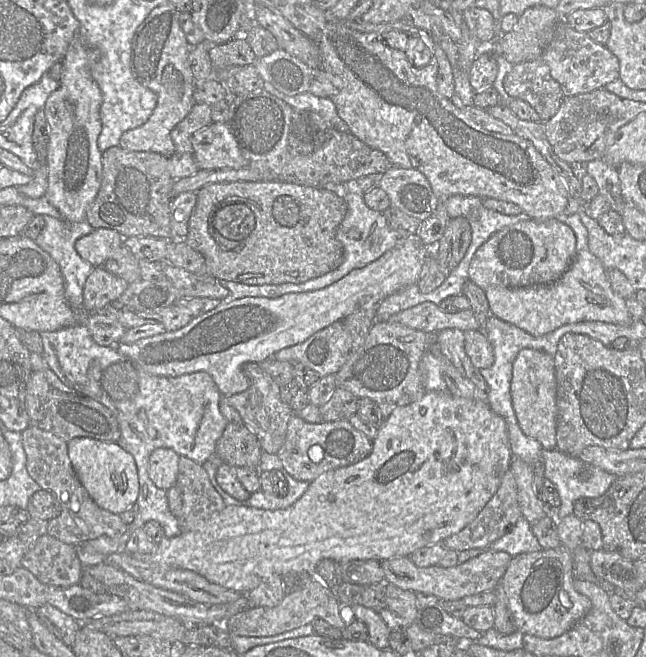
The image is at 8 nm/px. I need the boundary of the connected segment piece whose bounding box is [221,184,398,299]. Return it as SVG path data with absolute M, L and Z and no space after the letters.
M354 184L347 187L338 187L347 204L347 212L337 230L337 239L344 248L342 263L330 272L310 279L303 283L283 283L248 285L235 281L221 281L230 291L230 297L239 299L244 297L277 298L287 293L308 292L323 289L343 278L354 269L362 268L380 258L385 252L393 248L398 241L398 234L391 230L381 212L370 209L364 201L363 194Z

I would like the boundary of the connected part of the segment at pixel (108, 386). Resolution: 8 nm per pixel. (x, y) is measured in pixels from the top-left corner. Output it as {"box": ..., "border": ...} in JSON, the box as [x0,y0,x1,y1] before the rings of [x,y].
{"box":[39,323,229,558],"border":[[[77,323],[57,331],[40,332],[39,334],[43,342],[42,356],[45,358],[48,368],[56,374],[61,382],[78,393],[101,403],[115,415],[121,431],[117,444],[133,456],[138,471],[139,495],[135,502],[138,512],[135,519],[128,525],[127,531],[119,538],[100,536],[78,546],[89,553],[98,553],[106,558],[123,550],[131,534],[149,521],[157,521],[163,527],[165,536],[168,538],[180,535],[182,532],[178,519],[169,509],[167,492],[164,489],[159,489],[149,477],[149,457],[157,448],[169,448],[179,456],[185,456],[202,465],[215,454],[216,443],[229,422],[221,413],[220,402],[223,395],[213,378],[203,371],[175,377],[149,374],[135,361],[121,355],[117,350],[117,346],[97,344],[85,323]]]}

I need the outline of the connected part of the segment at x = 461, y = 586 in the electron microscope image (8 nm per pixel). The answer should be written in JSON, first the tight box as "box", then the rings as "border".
{"box":[380,550,512,600],"border":[[[485,550],[480,555],[473,557],[454,567],[419,567],[409,557],[397,557],[380,561],[385,574],[385,583],[391,583],[403,590],[415,593],[433,594],[440,600],[460,600],[467,596],[495,591],[500,584],[512,556],[503,551]]]}

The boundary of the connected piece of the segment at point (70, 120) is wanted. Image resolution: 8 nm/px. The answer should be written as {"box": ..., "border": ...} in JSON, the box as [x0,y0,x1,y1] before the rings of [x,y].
{"box":[44,38,102,222],"border":[[[76,38],[61,60],[63,65],[59,87],[47,98],[44,112],[49,124],[47,154],[48,201],[69,222],[83,222],[101,186],[102,152],[97,139],[102,129],[100,107],[102,93],[93,79],[87,51]]]}

